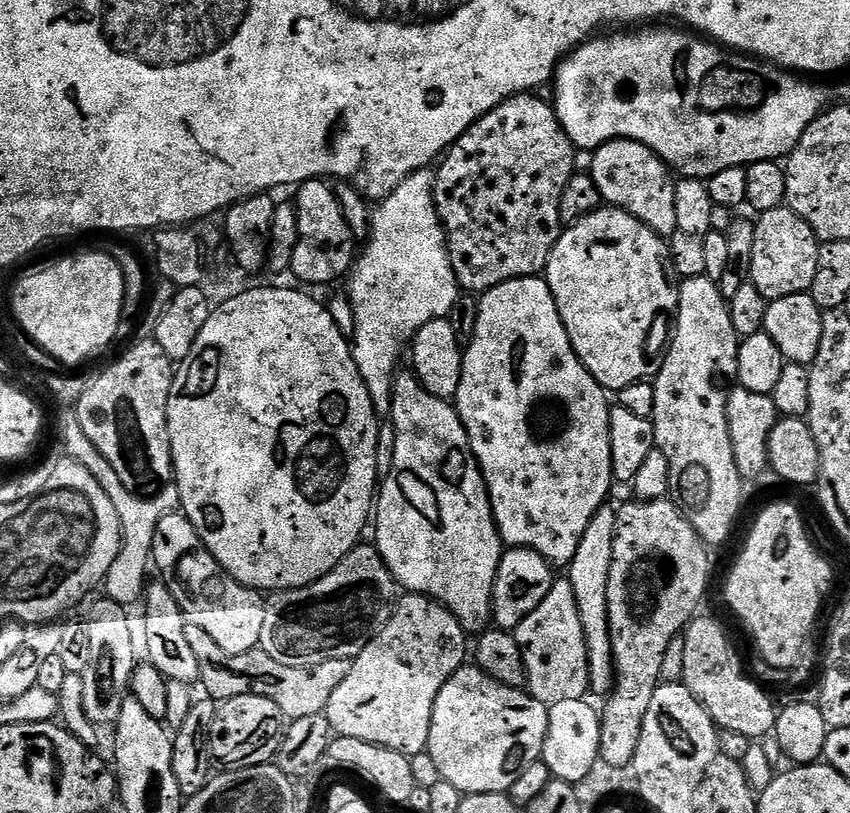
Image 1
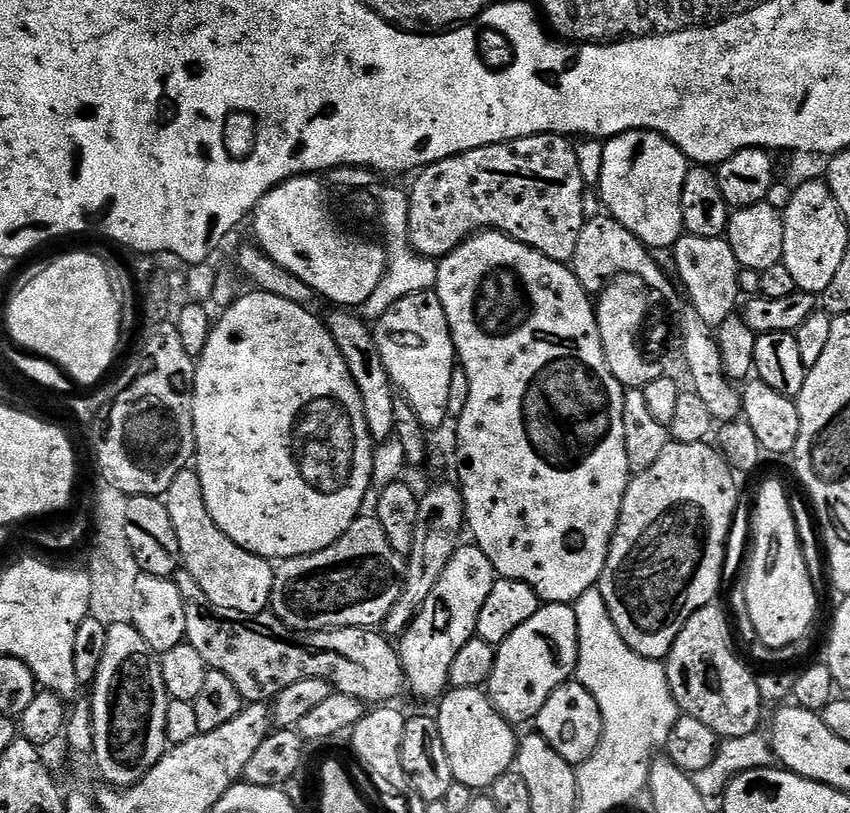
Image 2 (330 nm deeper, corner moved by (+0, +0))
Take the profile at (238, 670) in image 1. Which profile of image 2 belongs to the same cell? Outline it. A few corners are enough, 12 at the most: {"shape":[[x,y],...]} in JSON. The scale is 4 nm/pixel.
{"shape":[[174,579],[187,644],[245,702],[294,682],[384,706],[405,695],[376,628],[294,632],[268,610],[214,606]]}

